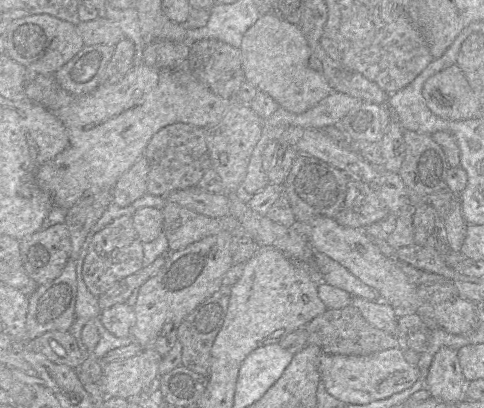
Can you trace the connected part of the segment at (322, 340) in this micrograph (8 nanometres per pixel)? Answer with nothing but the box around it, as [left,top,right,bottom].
[306,305,403,356]

